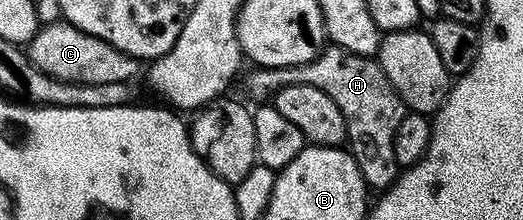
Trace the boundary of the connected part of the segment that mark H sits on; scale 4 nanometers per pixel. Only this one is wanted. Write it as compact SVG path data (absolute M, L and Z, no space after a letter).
M328 44L323 52L309 59L309 63L276 69L255 67L252 70L247 77L247 89L259 103L274 98L276 91L287 85L308 85L317 87L317 91L325 91L325 95L341 107L341 115L345 115L349 152L368 190L382 191L394 183L401 172L394 155L394 135L409 110L401 95L393 91L393 83L385 79L385 71L381 71L375 57L362 57L353 51L345 51L340 45Z

